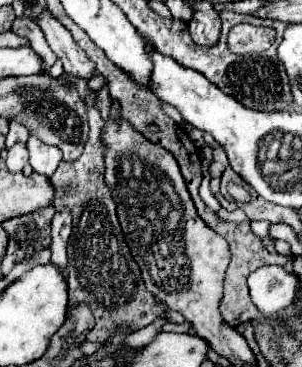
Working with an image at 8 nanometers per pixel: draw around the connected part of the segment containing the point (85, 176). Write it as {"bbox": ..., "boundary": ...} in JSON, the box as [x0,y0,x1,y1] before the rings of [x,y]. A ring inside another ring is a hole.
{"bbox":[50,91,166,341],"boundary":[[[88,91],[86,99],[88,125],[90,135],[84,145],[84,153],[76,161],[62,161],[50,181],[56,187],[66,187],[66,195],[58,195],[54,199],[56,211],[68,209],[72,213],[72,235],[68,241],[68,267],[66,281],[70,291],[70,307],[78,307],[80,303],[88,305],[94,315],[94,327],[88,331],[88,341],[106,341],[118,325],[128,325],[130,329],[140,329],[160,317],[166,317],[162,309],[156,305],[154,295],[144,287],[140,277],[140,269],[130,255],[130,249],[124,241],[118,217],[116,203],[112,197],[112,189],[104,181],[104,151],[106,145],[102,141],[104,119],[100,117],[100,109],[96,107],[96,91]]]}

